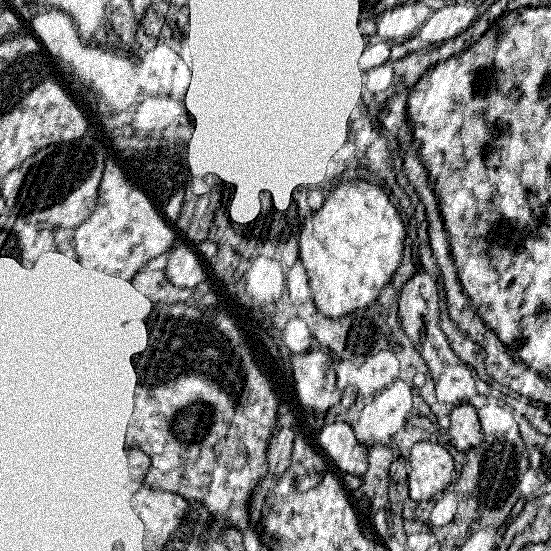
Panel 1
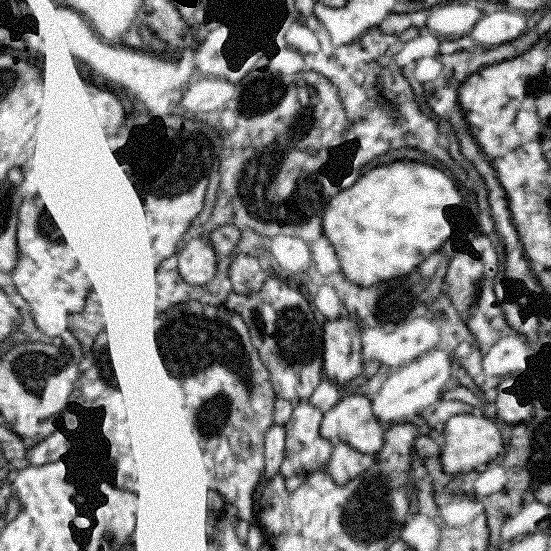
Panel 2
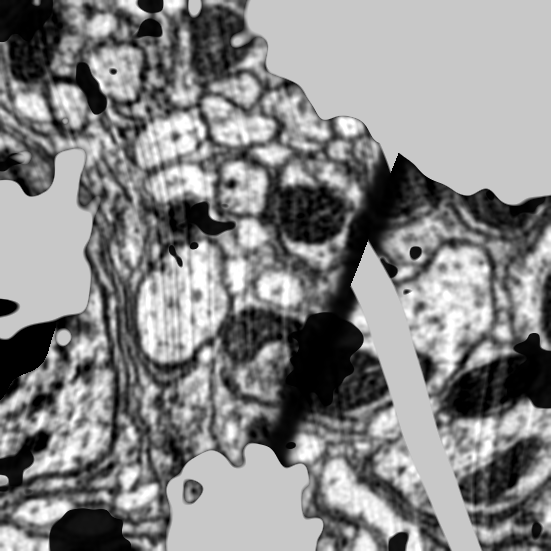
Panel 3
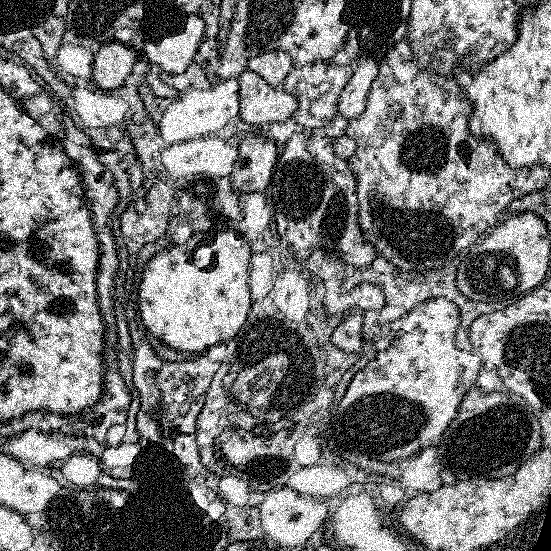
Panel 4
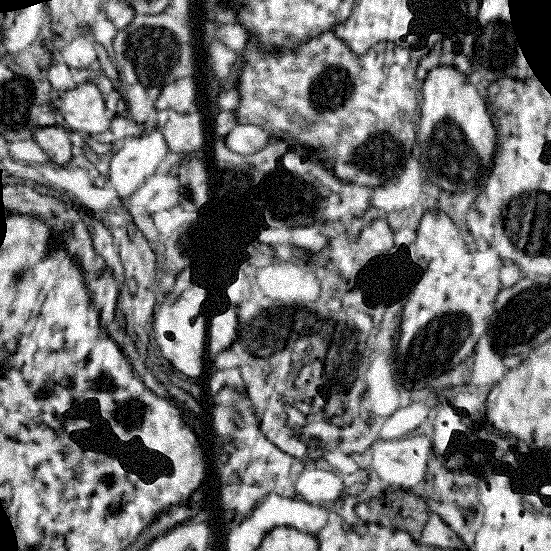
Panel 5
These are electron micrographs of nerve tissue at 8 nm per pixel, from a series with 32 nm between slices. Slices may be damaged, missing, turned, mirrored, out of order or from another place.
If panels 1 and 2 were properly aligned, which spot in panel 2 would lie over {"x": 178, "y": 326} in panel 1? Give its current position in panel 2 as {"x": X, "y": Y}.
{"x": 202, "y": 320}

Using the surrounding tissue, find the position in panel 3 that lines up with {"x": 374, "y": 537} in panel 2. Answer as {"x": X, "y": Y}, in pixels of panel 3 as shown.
{"x": 212, "y": 14}

